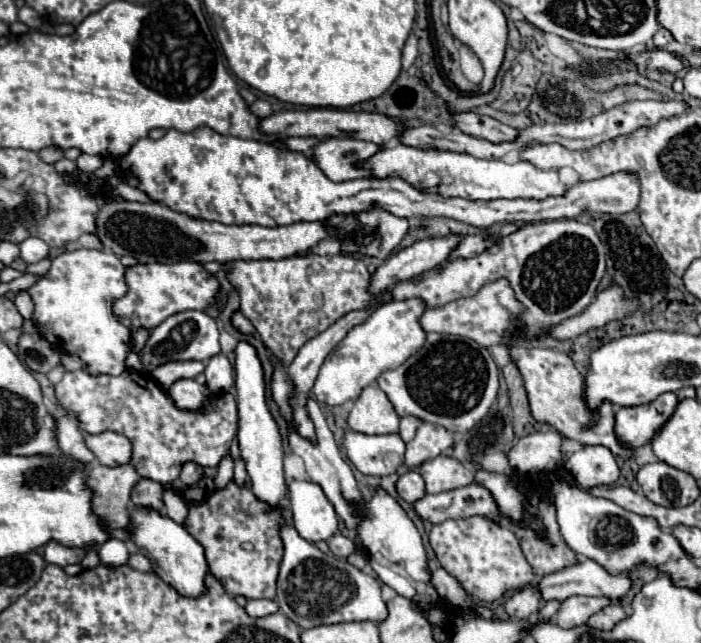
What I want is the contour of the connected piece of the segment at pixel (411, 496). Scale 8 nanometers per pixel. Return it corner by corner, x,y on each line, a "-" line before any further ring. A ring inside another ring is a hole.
410,470
410,472
406,472
404,476
400,476
400,480
398,480
398,484
396,484
396,490
398,490
398,494
400,494
406,502
410,502
410,504
414,504
416,500
420,500
420,498
426,494
426,490
424,490
424,480
422,480
422,476
418,474
418,470

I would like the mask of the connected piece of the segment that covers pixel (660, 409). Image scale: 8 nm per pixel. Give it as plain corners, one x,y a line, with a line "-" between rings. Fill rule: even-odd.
666,392
652,400
650,404
634,406
634,408
618,408
614,432
618,442
626,448
640,448
658,434
662,424
674,414
678,406
678,398
672,392

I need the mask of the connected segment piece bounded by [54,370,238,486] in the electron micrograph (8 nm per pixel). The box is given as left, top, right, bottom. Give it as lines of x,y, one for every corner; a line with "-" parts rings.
86,370
64,372
62,380
54,386
54,392
56,392
58,404
78,420
78,426
84,432
98,434
104,430
112,430
112,432
126,436
132,442
130,464
134,466
134,470
142,478
156,480
164,486
178,480
178,474
184,462
196,462
202,466
218,466
218,462
230,452
230,444
238,432
238,408
236,408
236,398
230,392
212,394
202,410
186,412
178,408
174,400
170,400
168,392
164,392
164,388
148,372
126,370
120,376
106,376
106,374
90,376

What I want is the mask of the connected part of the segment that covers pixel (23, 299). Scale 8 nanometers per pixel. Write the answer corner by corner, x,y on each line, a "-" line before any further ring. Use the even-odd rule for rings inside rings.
18,292
16,300
14,300
18,312
22,314
24,320
32,320
32,312
34,312
34,304
32,304
32,298
28,296
28,292

